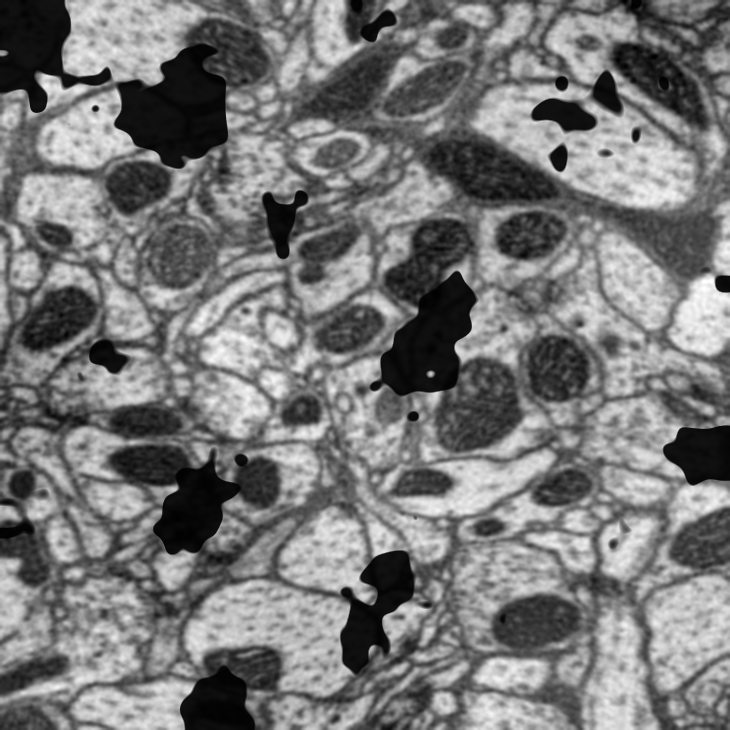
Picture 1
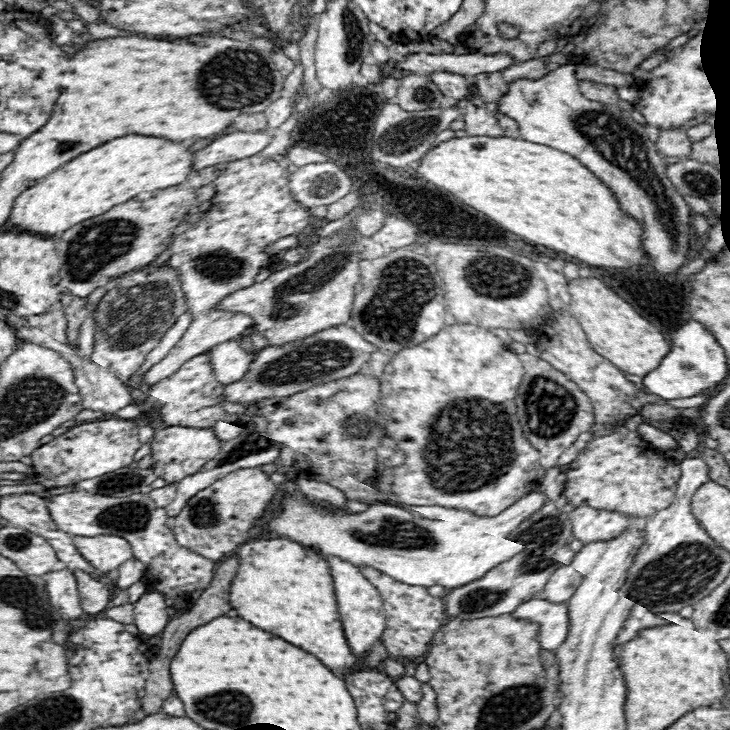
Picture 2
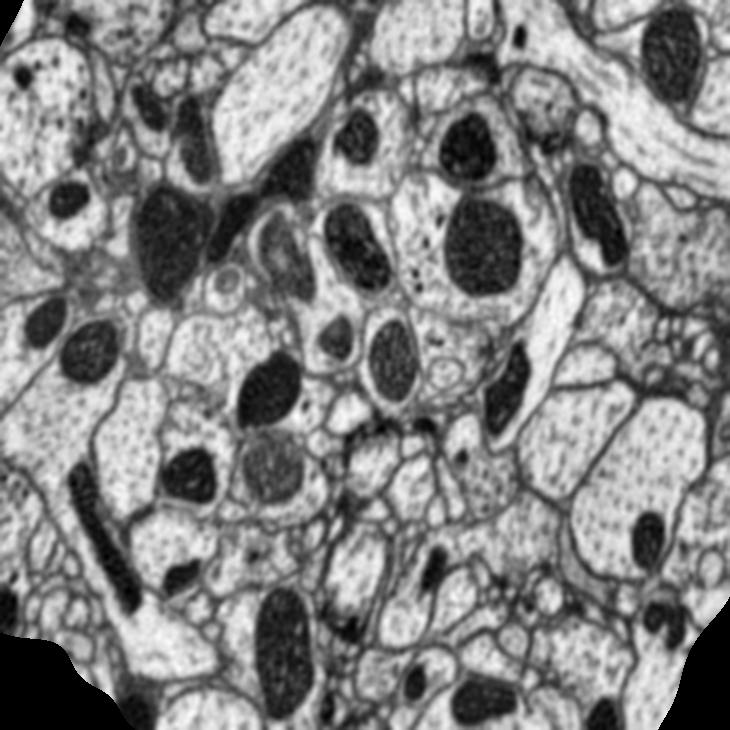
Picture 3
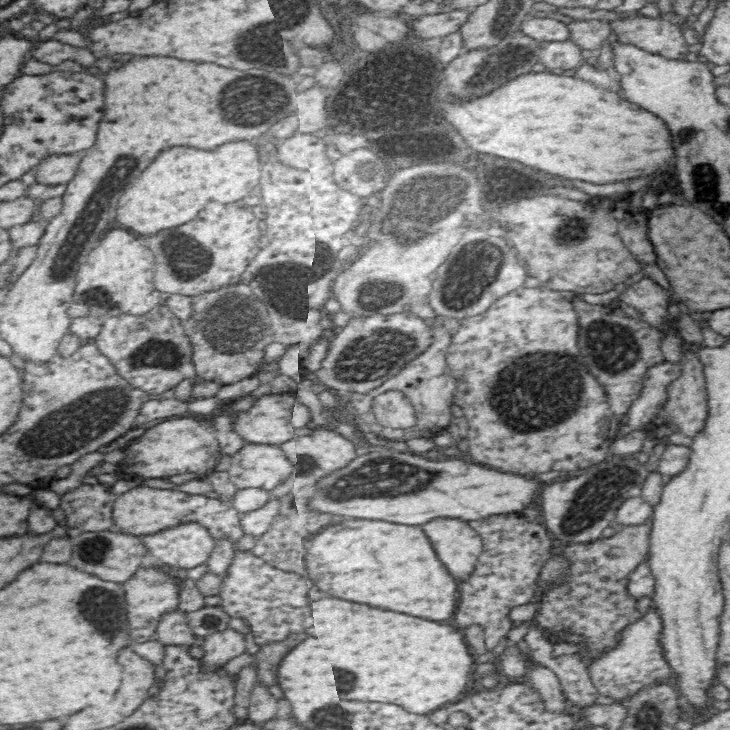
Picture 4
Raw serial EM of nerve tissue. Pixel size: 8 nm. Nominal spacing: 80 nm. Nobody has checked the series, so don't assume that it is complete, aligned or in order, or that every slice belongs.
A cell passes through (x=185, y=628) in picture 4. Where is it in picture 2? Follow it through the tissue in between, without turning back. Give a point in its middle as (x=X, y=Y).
(x=95, y=597)

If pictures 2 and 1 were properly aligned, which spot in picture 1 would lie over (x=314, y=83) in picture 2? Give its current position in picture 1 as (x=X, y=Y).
(x=313, y=57)

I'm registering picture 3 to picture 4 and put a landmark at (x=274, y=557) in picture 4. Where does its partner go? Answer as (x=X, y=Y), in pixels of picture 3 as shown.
(x=494, y=508)

